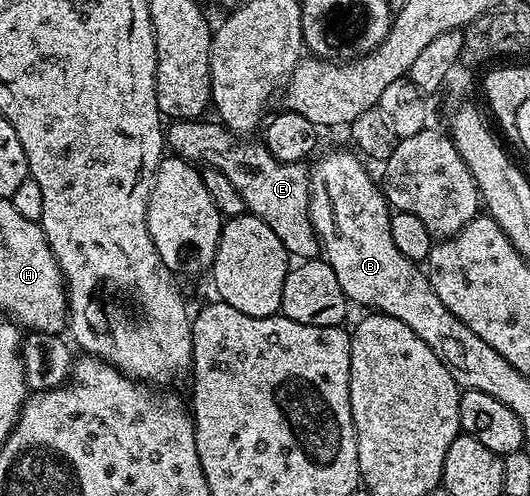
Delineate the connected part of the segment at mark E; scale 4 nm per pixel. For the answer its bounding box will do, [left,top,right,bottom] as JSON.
[166,118,322,257]

